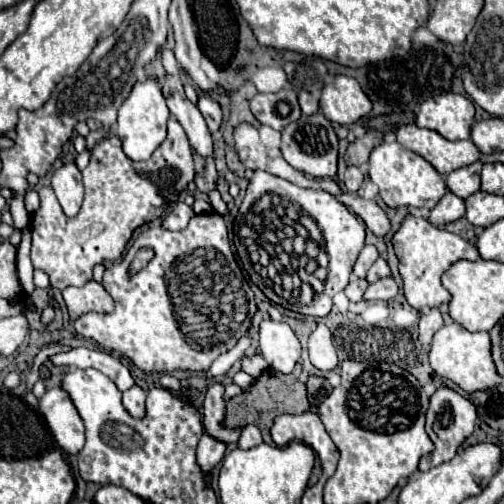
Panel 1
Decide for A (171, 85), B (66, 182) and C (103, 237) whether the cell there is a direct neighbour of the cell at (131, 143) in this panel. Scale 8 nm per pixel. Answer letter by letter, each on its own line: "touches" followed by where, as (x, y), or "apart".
A: touches (165, 97)
B: apart
C: touches (154, 150)

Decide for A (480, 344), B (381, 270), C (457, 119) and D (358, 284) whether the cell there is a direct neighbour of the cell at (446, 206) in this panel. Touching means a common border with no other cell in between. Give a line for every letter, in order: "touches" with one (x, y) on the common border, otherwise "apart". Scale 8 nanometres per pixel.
A: apart
B: apart
C: apart
D: apart

